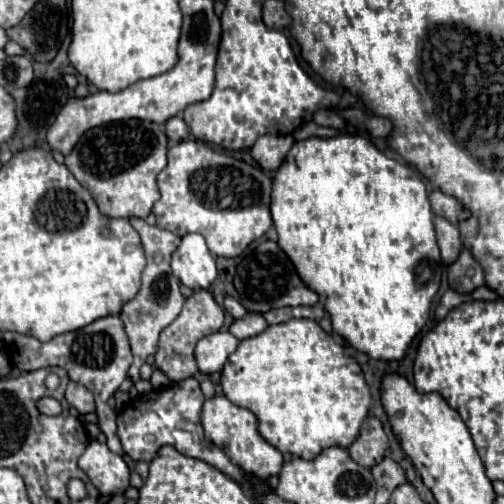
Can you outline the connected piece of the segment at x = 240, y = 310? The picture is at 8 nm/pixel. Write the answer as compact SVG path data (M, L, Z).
M226 296L226 298L224 298L224 308L226 308L226 312L228 312L232 318L242 318L242 316L246 314L244 306L242 306L238 300L234 300L232 296Z

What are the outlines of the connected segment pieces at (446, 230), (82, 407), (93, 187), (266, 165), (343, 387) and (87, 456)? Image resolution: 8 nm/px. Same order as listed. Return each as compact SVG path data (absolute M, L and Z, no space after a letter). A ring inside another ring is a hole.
M440 216L434 218L434 226L436 226L436 240L438 240L438 246L442 252L442 260L444 260L444 264L450 266L462 250L460 232L454 224L450 224L446 218L440 218Z
M70 382L66 388L66 400L70 406L74 406L80 414L94 412L94 398L86 386L80 386L78 382Z
M132 118L86 130L70 156L66 156L64 164L92 194L104 216L146 218L152 212L154 202L160 198L156 176L166 166L166 152L168 140L164 126Z
M266 134L266 136L260 136L256 140L250 154L262 166L262 170L276 172L282 166L292 144L294 144L292 136L270 136L270 134Z
M292 318L282 324L268 326L262 334L240 340L236 352L228 356L220 378L222 394L232 398L236 406L244 406L256 414L260 422L260 434L272 442L280 452L290 452L304 460L312 460L324 448L340 446L348 448L360 432L360 424L370 410L370 388L364 380L358 362L344 354L342 346L326 334L318 322L308 318Z
M92 440L78 460L78 466L86 472L90 482L102 496L124 494L130 486L130 470L126 462L108 450L106 444Z

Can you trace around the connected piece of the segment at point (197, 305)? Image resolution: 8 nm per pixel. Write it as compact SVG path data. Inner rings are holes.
M208 290L194 292L194 296L186 298L180 316L162 332L158 350L154 354L154 368L160 368L174 382L194 376L198 372L194 362L194 346L198 344L200 338L218 332L222 324L224 324L224 310L214 302L212 294Z

